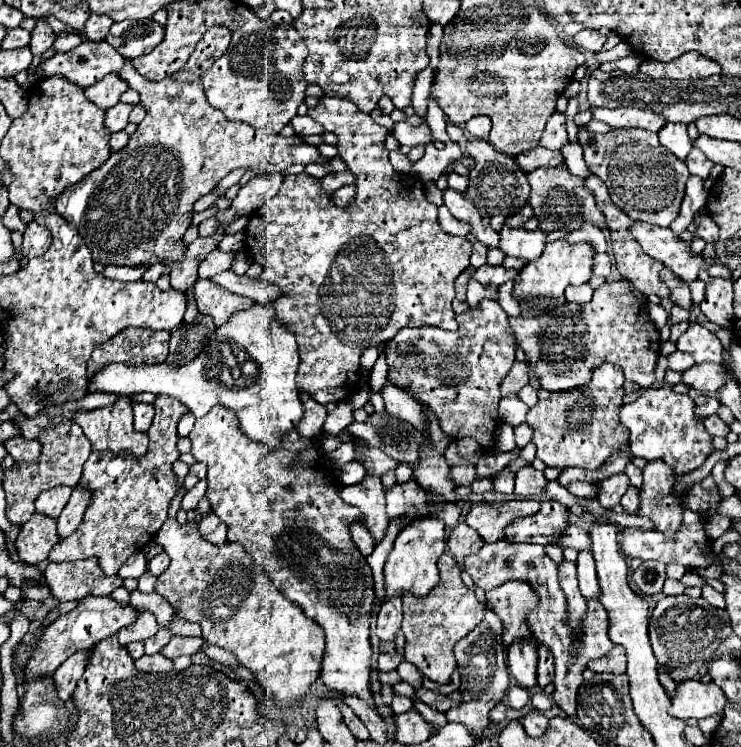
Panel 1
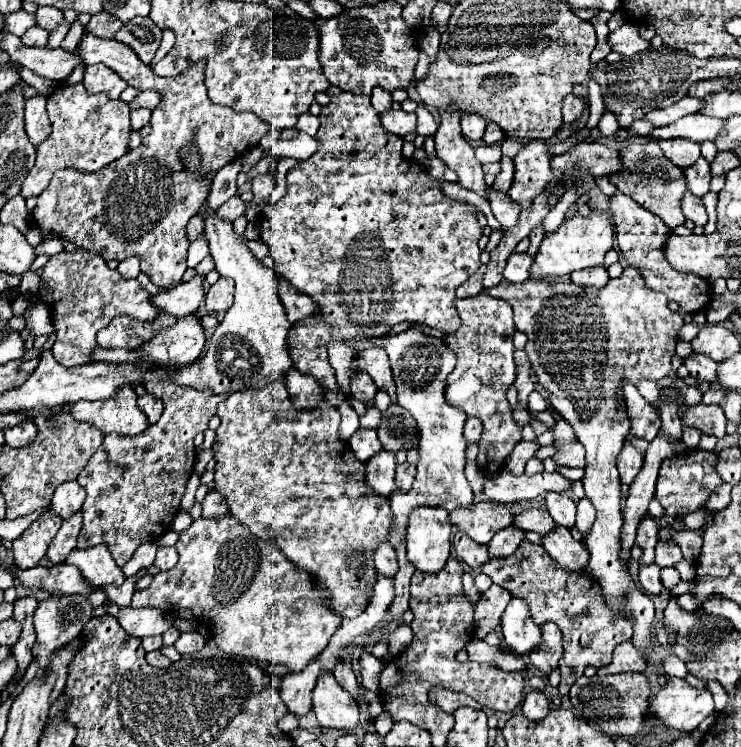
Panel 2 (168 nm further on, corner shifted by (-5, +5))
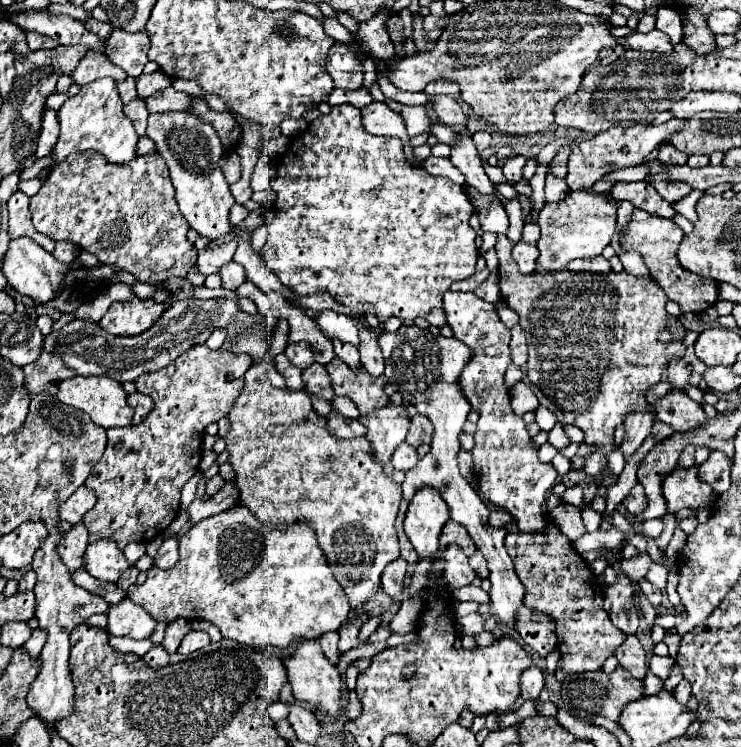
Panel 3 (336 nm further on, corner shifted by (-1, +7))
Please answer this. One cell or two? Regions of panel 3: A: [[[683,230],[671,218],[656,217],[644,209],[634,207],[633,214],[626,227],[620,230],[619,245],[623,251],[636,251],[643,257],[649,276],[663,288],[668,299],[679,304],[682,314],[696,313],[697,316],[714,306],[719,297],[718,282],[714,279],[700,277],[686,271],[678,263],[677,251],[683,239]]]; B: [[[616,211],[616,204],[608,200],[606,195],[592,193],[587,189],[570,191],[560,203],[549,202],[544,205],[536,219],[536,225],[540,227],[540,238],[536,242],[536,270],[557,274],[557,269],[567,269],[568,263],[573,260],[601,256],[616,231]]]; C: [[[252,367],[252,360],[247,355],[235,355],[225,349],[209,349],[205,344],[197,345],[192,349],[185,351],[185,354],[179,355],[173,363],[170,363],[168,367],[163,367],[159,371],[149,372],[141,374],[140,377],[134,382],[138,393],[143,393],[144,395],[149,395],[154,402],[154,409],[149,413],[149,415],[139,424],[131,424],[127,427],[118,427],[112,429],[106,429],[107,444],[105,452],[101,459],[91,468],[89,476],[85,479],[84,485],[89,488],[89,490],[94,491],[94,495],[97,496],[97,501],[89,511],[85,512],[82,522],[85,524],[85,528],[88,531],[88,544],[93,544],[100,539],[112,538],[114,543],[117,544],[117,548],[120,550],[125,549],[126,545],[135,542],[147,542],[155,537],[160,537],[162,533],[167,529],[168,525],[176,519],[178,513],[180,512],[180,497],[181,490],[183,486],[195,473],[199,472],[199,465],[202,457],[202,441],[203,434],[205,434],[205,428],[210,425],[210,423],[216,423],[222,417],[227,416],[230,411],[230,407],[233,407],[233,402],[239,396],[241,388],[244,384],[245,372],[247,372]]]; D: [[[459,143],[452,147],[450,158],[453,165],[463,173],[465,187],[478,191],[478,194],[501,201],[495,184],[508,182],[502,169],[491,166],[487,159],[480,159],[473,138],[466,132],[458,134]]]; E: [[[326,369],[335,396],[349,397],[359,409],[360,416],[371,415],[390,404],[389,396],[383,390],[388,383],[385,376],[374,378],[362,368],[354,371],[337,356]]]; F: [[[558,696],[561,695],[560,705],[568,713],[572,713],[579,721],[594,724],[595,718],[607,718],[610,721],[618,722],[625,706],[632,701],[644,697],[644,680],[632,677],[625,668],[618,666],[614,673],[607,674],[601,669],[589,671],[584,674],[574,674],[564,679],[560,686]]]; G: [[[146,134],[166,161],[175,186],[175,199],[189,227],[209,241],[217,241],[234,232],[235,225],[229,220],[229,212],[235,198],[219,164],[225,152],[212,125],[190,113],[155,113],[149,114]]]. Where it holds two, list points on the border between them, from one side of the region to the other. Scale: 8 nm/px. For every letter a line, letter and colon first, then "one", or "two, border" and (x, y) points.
A: one
B: one
C: one
D: two, border (480, 159), (484, 172), (494, 184)
E: one
F: one
G: one

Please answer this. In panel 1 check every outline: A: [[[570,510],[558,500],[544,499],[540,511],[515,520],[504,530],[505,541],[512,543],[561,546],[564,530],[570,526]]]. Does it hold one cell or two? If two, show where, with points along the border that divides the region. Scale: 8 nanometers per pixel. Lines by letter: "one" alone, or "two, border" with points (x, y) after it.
A: one

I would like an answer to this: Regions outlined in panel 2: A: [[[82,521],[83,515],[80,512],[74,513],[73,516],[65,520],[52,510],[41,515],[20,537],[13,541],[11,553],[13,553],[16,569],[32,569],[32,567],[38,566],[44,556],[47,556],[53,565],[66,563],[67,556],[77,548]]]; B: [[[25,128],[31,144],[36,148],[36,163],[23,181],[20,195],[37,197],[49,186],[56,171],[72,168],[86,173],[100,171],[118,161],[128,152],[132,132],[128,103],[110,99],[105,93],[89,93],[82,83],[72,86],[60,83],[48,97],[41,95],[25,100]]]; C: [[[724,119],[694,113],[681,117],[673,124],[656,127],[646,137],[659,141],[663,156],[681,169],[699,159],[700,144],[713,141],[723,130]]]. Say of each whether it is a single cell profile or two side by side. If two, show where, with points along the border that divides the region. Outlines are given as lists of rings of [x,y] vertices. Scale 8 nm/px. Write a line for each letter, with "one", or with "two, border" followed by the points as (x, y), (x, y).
A: two, border (64, 520), (48, 544), (46, 555)
B: two, border (46, 97), (45, 107), (51, 129), (49, 135), (35, 147)
C: two, border (659, 142), (663, 139), (680, 137), (699, 144)

